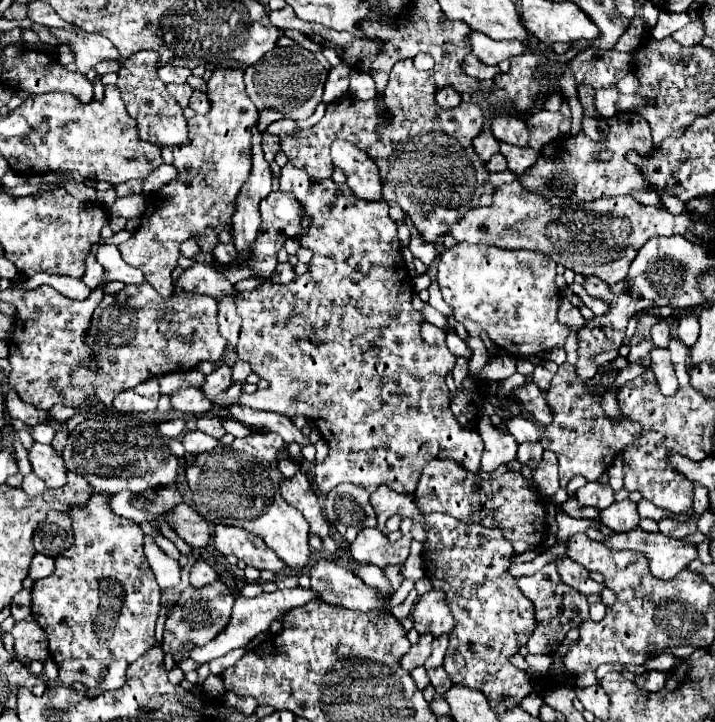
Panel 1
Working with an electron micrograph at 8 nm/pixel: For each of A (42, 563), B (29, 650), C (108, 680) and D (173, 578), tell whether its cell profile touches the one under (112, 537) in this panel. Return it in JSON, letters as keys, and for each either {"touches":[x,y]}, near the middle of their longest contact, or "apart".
{"A":{"touches":[53,570]},"B":{"touches":[45,634]},"C":{"touches":[107,666]},"D":{"touches":[149,565]}}

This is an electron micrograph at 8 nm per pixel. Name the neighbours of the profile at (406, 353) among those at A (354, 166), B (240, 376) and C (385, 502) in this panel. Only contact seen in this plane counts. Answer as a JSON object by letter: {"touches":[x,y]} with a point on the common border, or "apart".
{"A":{"touches":[360,197]},"B":{"touches":[247,363]},"C":{"touches":[390,488]}}

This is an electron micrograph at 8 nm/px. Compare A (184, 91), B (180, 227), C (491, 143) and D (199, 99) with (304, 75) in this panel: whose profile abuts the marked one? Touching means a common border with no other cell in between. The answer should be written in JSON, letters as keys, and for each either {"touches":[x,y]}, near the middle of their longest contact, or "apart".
{"A":"apart","B":{"touches":[249,96]},"C":"apart","D":"apart"}

